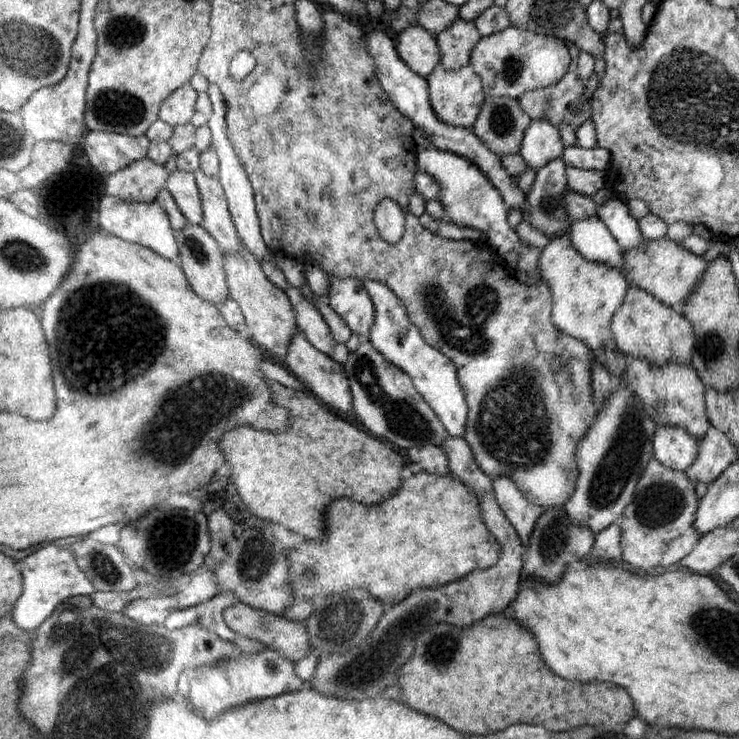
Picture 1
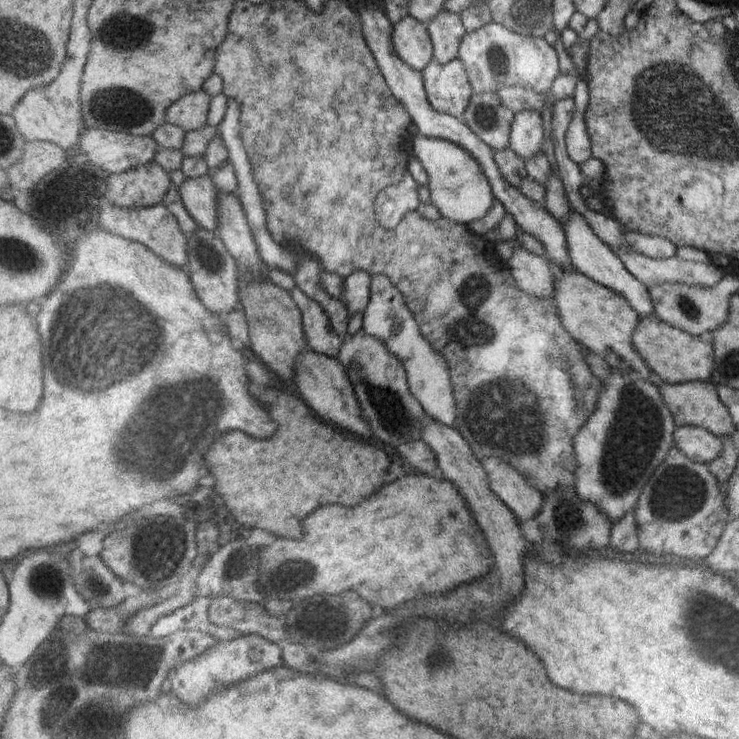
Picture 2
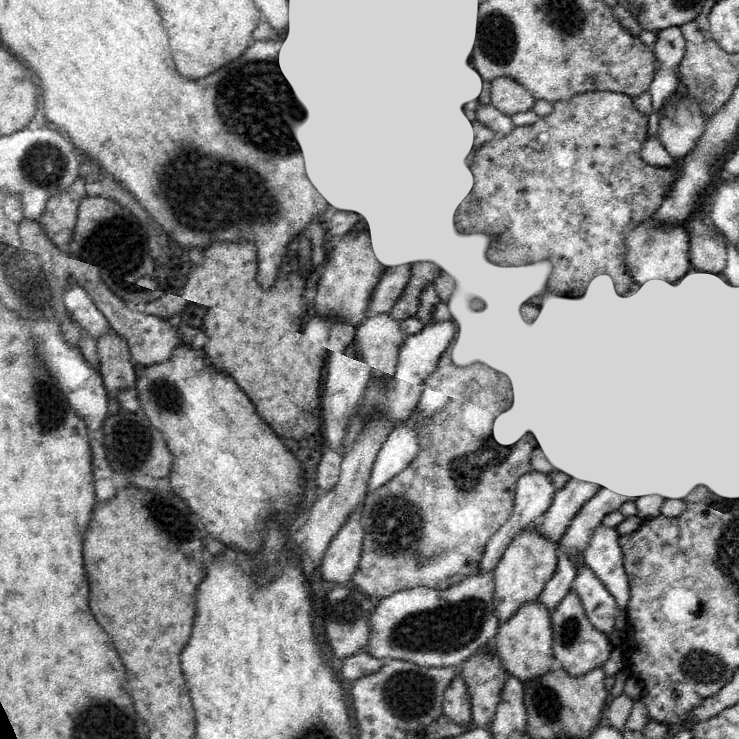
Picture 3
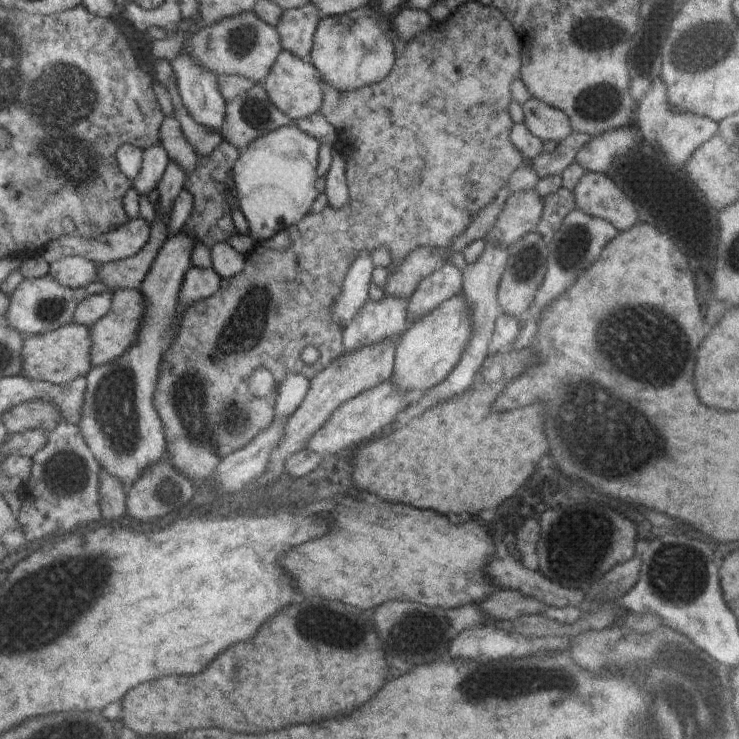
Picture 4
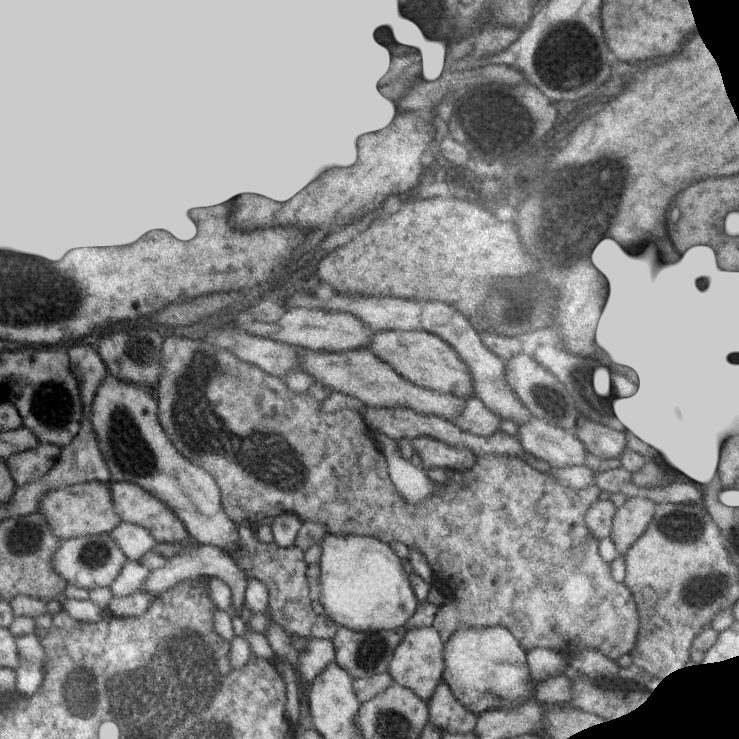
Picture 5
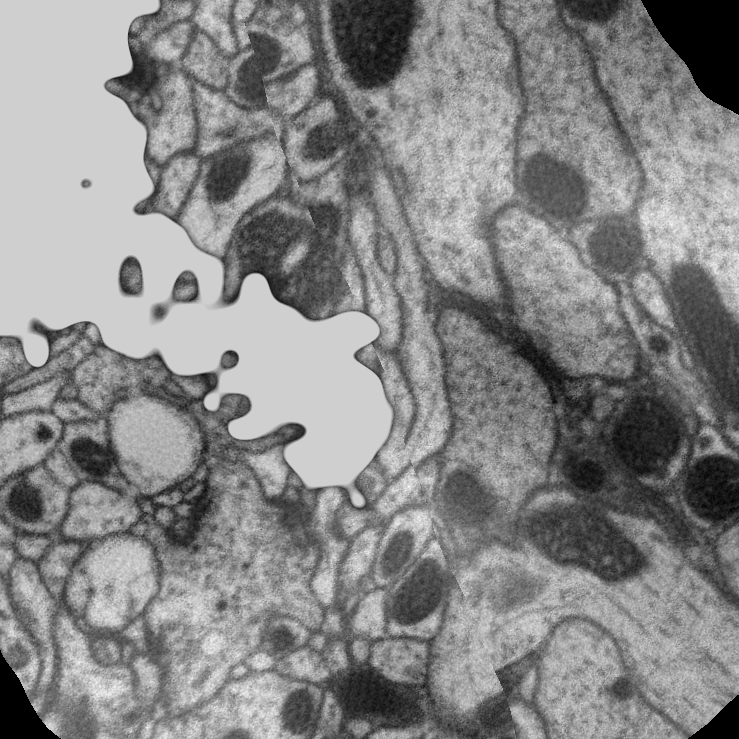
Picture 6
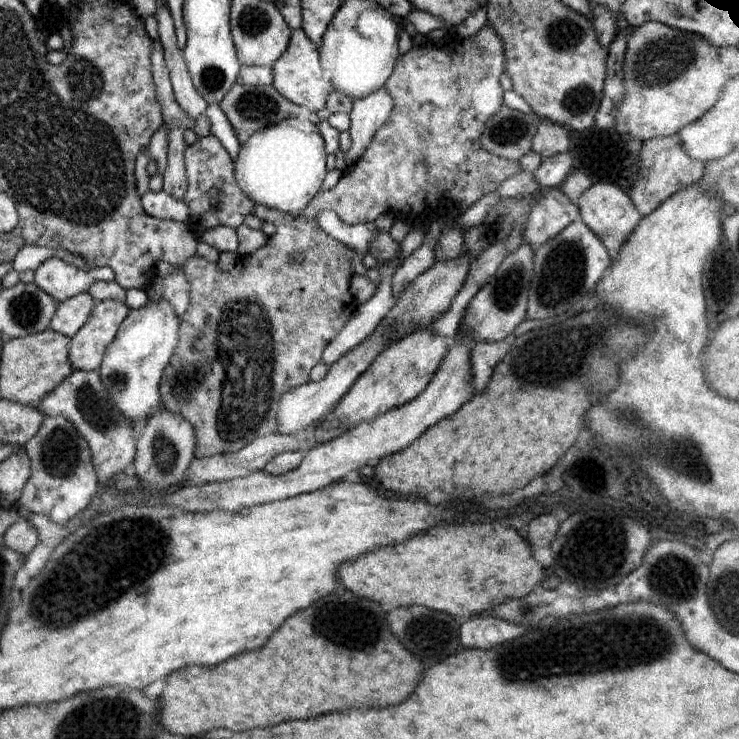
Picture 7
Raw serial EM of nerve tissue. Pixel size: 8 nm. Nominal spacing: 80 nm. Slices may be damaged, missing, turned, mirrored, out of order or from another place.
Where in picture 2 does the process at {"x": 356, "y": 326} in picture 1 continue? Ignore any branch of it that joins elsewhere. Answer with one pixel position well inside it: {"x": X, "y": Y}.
{"x": 356, "y": 289}

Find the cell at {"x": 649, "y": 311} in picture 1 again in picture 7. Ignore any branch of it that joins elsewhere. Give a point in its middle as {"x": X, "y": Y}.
{"x": 27, "y": 369}

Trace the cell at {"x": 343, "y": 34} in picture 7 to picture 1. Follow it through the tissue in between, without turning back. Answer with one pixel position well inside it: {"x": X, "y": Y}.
{"x": 417, "y": 49}

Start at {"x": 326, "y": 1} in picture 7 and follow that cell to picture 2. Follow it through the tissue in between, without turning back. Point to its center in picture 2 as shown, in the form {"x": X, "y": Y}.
{"x": 447, "y": 33}

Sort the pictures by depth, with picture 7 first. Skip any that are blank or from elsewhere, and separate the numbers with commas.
7, 6, 5, 4, 3, 2, 1

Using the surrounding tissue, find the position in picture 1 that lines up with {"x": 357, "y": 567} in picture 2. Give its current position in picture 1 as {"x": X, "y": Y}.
{"x": 364, "y": 567}

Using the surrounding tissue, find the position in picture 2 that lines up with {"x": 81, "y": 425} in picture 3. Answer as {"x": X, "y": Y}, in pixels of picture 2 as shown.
{"x": 270, "y": 665}

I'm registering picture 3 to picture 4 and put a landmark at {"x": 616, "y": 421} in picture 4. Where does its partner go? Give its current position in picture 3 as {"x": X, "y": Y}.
{"x": 205, "y": 160}

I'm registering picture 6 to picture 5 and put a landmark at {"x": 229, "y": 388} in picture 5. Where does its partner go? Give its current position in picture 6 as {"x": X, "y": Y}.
{"x": 312, "y": 265}

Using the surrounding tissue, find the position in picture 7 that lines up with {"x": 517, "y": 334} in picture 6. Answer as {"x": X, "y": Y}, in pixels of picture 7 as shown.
{"x": 432, "y": 513}

